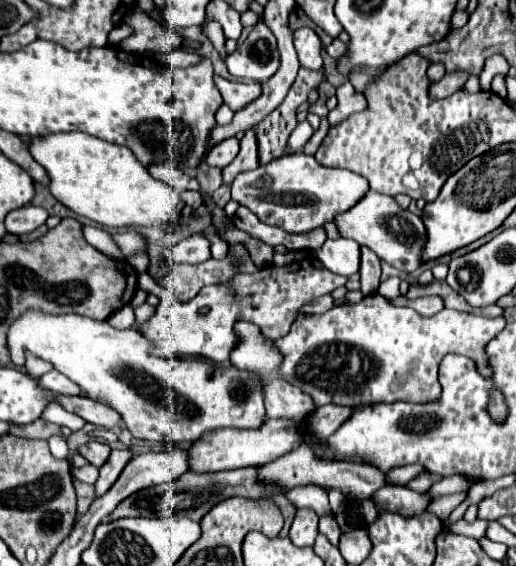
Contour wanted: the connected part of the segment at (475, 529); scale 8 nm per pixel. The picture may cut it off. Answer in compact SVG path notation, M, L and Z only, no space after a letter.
M459 518L457 522L443 522L443 526L455 534L463 534L463 536L471 536L471 538L483 538L487 532L489 520L477 518L475 522L465 522L463 518Z

